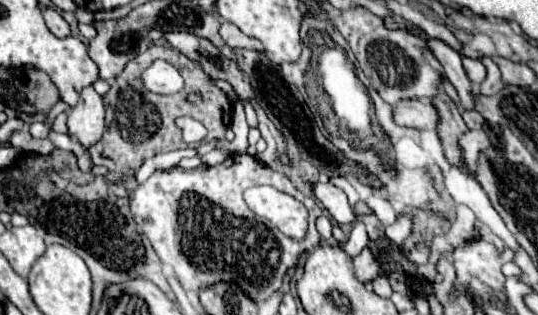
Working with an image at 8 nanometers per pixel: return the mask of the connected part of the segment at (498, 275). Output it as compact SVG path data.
M472 240L470 246L456 246L452 252L452 264L458 274L458 286L466 290L468 282L472 276L480 278L494 290L502 290L504 286L504 274L502 274L502 264L512 262L512 250L506 248L504 254L496 254L494 244L482 242L482 240Z

